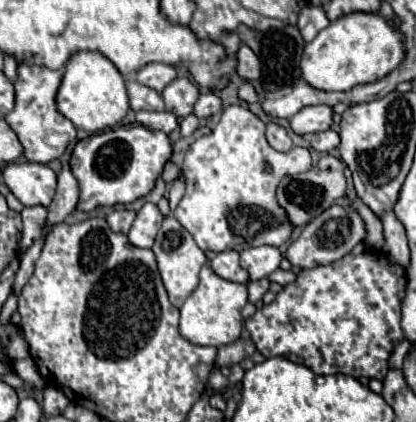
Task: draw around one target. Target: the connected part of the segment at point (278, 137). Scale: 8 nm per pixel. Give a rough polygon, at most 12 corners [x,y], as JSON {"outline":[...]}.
{"outline":[[279,123],[267,125],[267,141],[277,151],[293,147]]}

